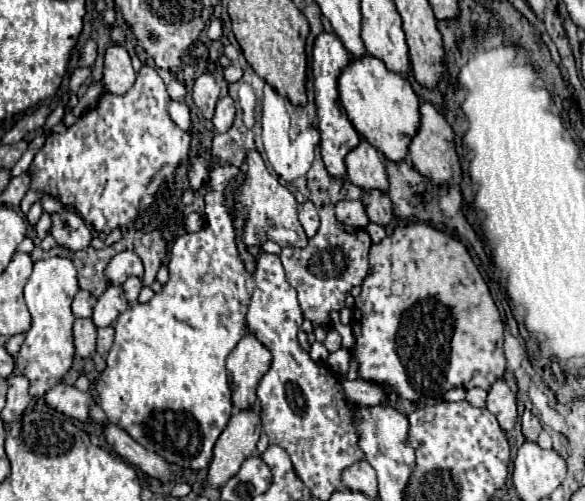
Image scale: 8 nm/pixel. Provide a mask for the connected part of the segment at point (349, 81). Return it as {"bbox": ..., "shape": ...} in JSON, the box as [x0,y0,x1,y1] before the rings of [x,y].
{"bbox":[338,54,420,160],"shape":[[[366,54],[352,58],[348,66],[344,66],[338,78],[338,92],[354,128],[388,160],[404,160],[408,152],[408,138],[412,138],[412,134],[416,134],[416,126],[420,126],[418,96],[410,82],[402,74],[390,72],[380,58]]]}

